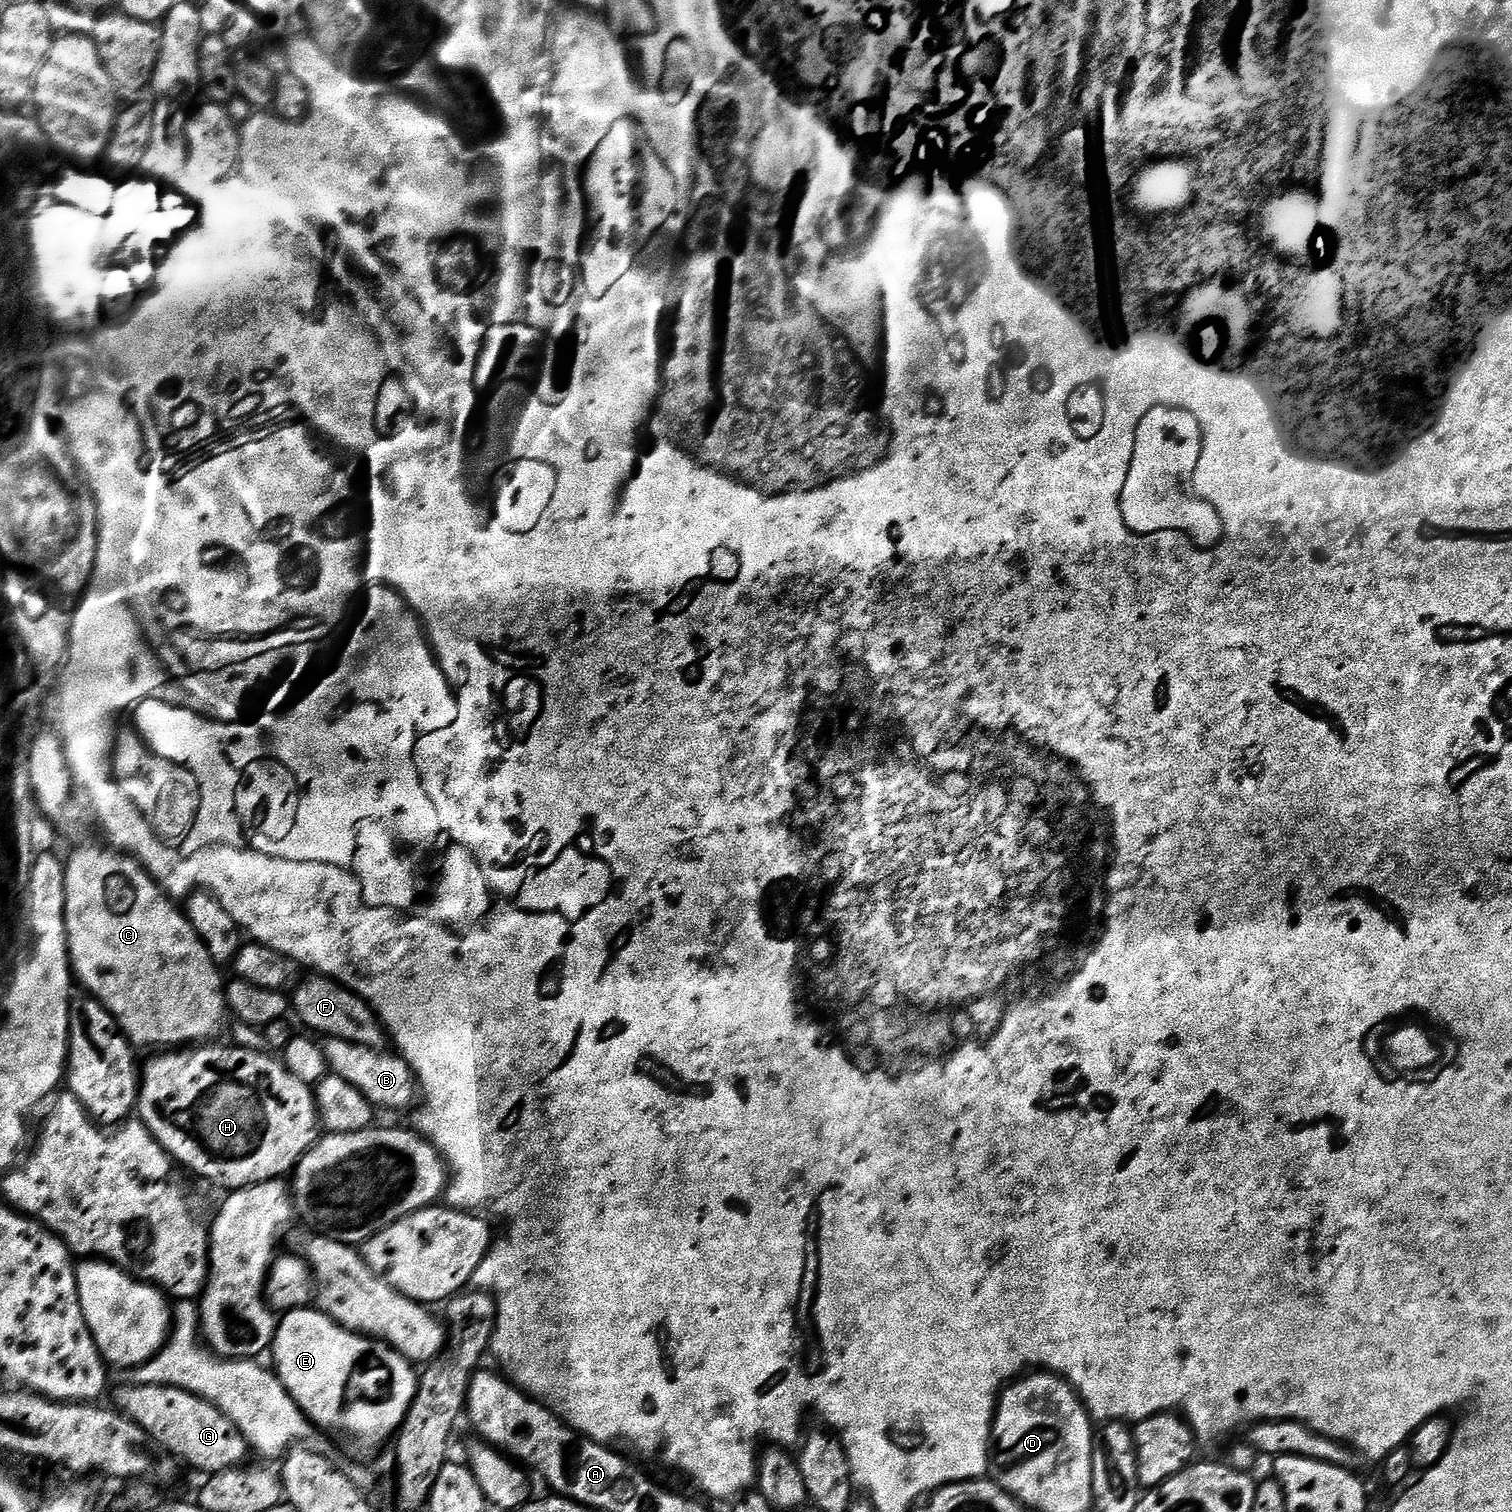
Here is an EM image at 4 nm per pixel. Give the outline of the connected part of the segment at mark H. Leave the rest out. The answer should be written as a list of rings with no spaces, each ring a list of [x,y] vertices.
[[[204,1042],[199,1046],[188,1046],[183,1050],[164,1050],[153,1060],[143,1061],[142,1071],[138,1076],[138,1095],[136,1098],[135,1115],[150,1130],[150,1134],[161,1144],[164,1151],[172,1157],[177,1165],[185,1164],[196,1176],[209,1180],[212,1184],[221,1184],[224,1190],[248,1188],[252,1184],[261,1184],[267,1180],[278,1180],[287,1177],[295,1169],[301,1156],[305,1156],[310,1147],[308,1140],[308,1123],[314,1120],[314,1108],[310,1103],[310,1085],[298,1082],[294,1074],[284,1067],[275,1055],[267,1051],[255,1052],[252,1048],[231,1048],[228,1044],[220,1042]]]

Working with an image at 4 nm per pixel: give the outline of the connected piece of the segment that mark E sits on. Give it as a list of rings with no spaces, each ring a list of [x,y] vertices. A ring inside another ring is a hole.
[[[307,1307],[285,1312],[279,1317],[270,1357],[272,1356],[273,1362],[276,1363],[274,1371],[280,1379],[280,1384],[286,1386],[294,1402],[317,1428],[328,1434],[341,1432],[344,1436],[353,1436],[354,1439],[361,1440],[364,1444],[380,1444],[388,1435],[391,1437],[404,1423],[406,1414],[412,1405],[414,1380],[408,1376],[384,1376],[384,1356],[376,1352],[372,1356],[372,1369],[368,1372],[368,1381],[360,1380],[355,1384],[352,1379],[355,1378],[360,1363],[371,1354],[372,1347],[374,1344],[371,1339],[355,1332],[348,1332],[345,1328],[335,1324],[329,1316],[325,1316],[323,1312]],[[304,1323],[313,1324],[320,1331],[320,1336],[300,1336],[300,1324]]]

